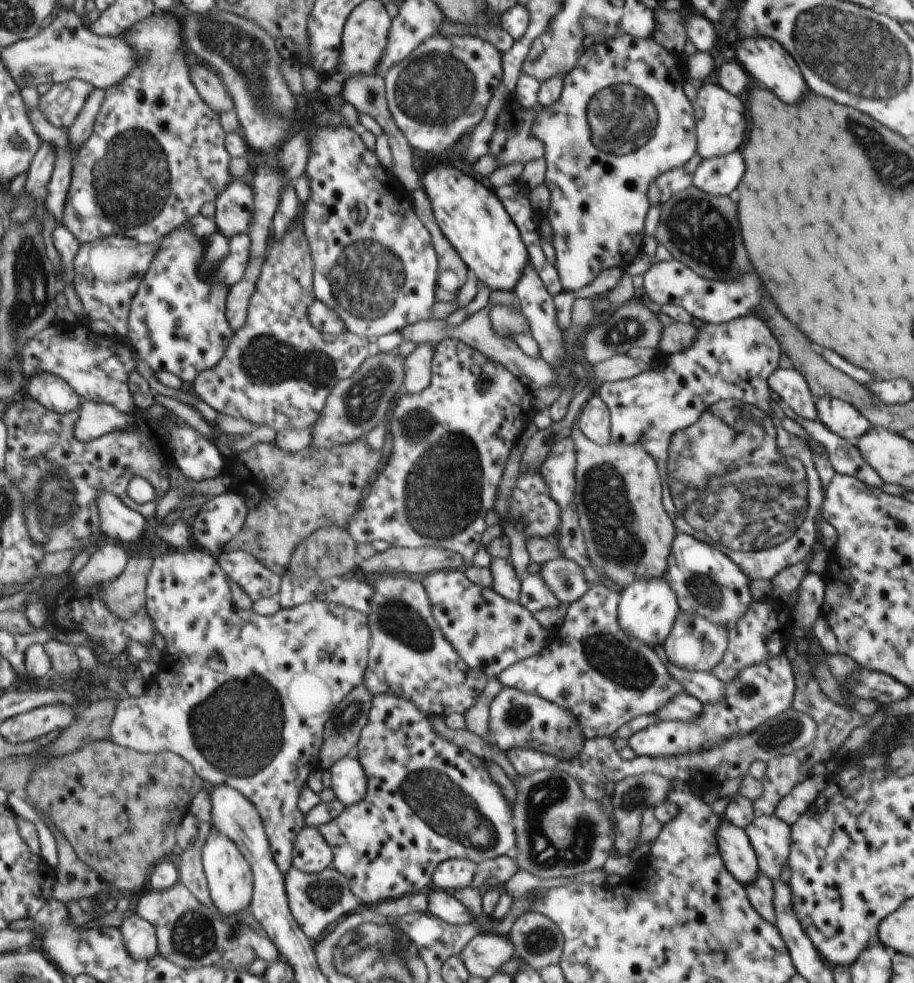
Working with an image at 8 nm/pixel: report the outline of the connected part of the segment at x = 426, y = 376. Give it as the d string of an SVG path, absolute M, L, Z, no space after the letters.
M421 342L414 352L403 358L404 388L408 393L419 393L431 381L431 362L434 356L432 343Z

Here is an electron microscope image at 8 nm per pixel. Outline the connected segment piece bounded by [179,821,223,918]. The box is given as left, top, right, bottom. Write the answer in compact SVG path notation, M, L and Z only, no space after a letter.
M200 822L198 836L195 844L180 852L181 863L179 868L179 882L182 883L205 907L208 907L214 915L223 918L216 910L210 896L209 884L202 864L202 847L211 834L214 826L210 822Z

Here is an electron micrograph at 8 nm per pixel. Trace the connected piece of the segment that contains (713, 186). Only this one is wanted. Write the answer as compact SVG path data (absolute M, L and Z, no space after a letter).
M736 150L732 154L711 159L703 159L692 174L692 185L697 189L718 196L736 190L744 176L744 160Z

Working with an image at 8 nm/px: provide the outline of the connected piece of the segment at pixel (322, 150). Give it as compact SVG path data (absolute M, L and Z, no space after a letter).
M324 125L312 129L309 136L309 157L305 167L305 175L309 182L309 199L305 202L305 210L299 223L309 242L311 257L314 263L313 291L318 301L327 304L345 322L348 331L357 335L377 336L400 331L410 323L425 321L431 318L432 305L438 300L435 288L440 280L440 268L437 263L437 252L432 244L431 234L424 223L417 217L413 206L392 206L406 200L402 190L390 188L390 172L384 167L375 152L369 151L364 144L360 132L347 125Z

